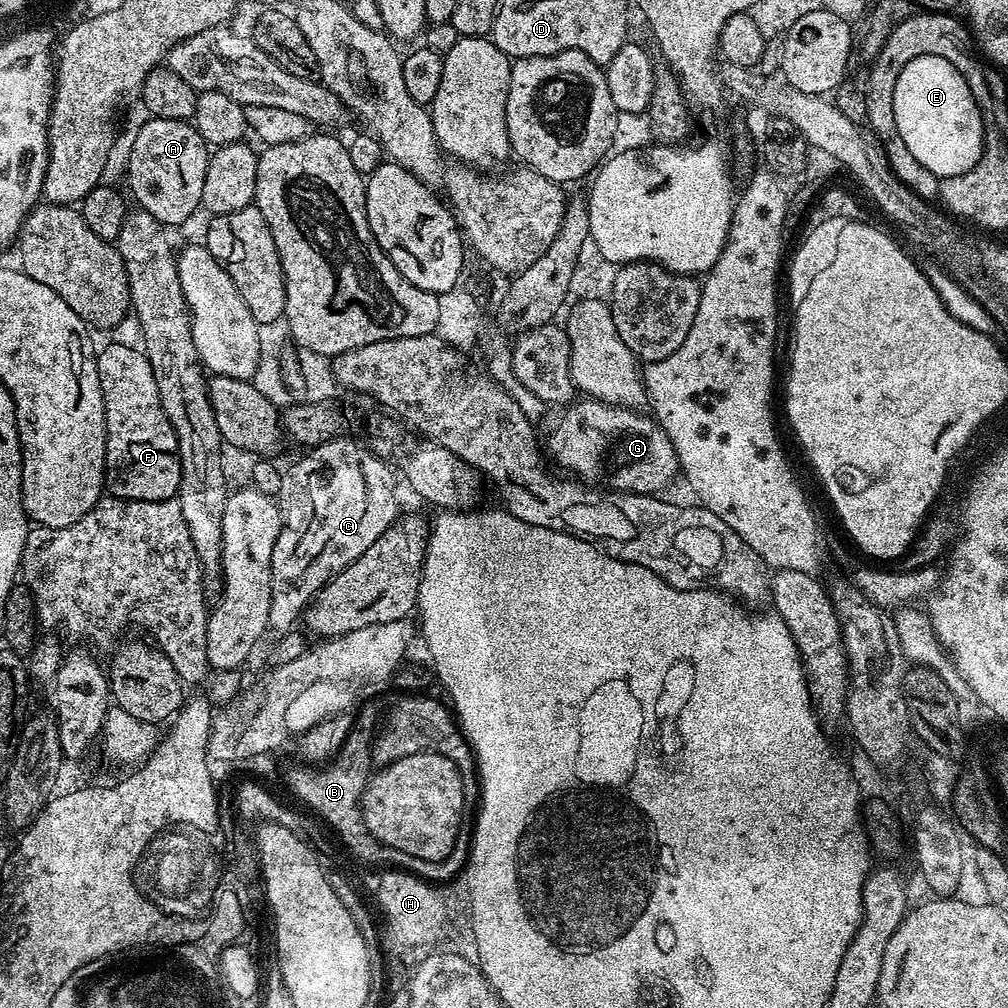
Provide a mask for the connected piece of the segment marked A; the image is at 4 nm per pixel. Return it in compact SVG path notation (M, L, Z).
M148 118L136 132L132 149L128 152L128 188L139 207L149 212L158 224L184 226L190 214L201 207L202 182L206 182L206 166L210 155L209 145L204 143L199 132L188 120L167 120Z

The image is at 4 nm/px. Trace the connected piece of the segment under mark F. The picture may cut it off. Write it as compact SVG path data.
M113 342L106 344L96 353L96 365L104 403L107 491L117 500L171 500L179 490L179 446L159 401L154 370L143 351Z

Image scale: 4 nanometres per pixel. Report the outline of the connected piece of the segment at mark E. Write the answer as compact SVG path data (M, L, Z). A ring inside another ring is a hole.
M916 56L894 85L894 122L906 150L939 178L966 174L984 149L984 119L966 86L966 78L937 56Z

